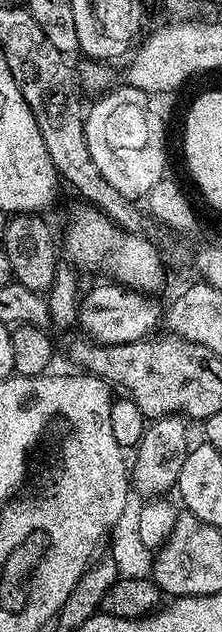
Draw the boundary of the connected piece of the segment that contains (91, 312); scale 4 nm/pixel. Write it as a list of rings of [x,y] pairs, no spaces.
[[[108,284],[93,286],[84,291],[77,310],[76,325],[86,339],[99,345],[127,344],[142,341],[154,333],[156,326],[163,322],[162,307],[157,307],[156,297],[140,290],[131,290],[128,286]]]

